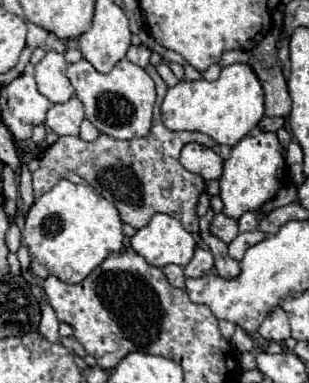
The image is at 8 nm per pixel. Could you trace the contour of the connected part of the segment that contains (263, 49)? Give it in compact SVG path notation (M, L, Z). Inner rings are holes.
M274 26L264 36L264 40L250 52L250 60L248 60L248 64L254 68L254 72L258 74L264 86L264 94L266 94L264 108L266 108L266 116L270 118L286 116L292 106L292 100L286 88L286 78L282 74L280 60L278 60L278 50L276 50L278 32L280 30Z

